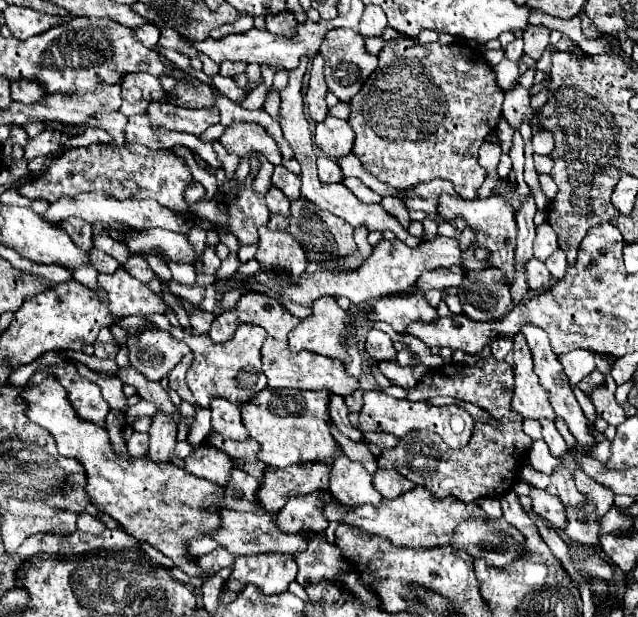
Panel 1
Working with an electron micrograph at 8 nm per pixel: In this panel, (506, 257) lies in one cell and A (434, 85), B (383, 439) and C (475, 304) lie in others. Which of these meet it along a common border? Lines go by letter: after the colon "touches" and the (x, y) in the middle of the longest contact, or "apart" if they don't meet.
A: touches (467, 199)
B: apart
C: touches (502, 273)

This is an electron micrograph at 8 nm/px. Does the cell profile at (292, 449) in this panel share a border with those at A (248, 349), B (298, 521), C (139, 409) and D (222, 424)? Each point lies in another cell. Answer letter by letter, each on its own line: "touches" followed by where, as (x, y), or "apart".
A: touches (252, 396)
B: apart
C: apart
D: touches (243, 422)

